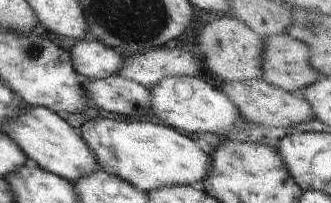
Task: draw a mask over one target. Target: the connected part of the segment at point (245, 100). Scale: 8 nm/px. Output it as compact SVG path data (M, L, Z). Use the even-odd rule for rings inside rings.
M262 77L246 81L223 81L220 89L239 109L242 118L257 123L258 125L277 128L288 127L314 118L312 106L308 103L306 98L300 94L287 92L279 87L270 85L266 83Z

